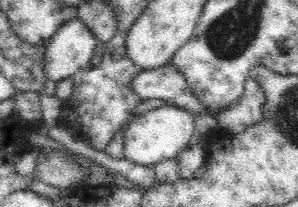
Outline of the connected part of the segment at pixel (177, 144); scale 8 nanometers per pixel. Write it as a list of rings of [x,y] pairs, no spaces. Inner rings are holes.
[[[167,105],[144,112],[139,118],[132,119],[123,136],[125,159],[136,164],[152,166],[162,160],[175,158],[178,152],[189,146],[192,132],[194,132],[194,118],[186,110]]]

